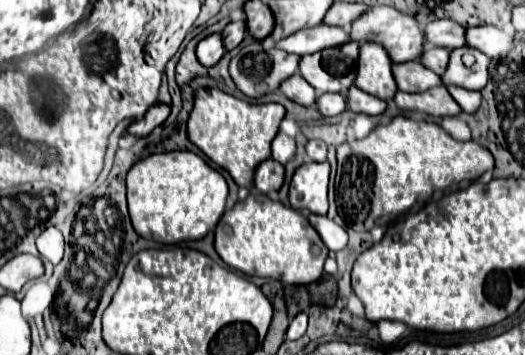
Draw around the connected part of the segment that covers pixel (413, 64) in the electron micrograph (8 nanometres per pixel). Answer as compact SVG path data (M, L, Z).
M410 61L410 63L394 63L394 79L398 83L400 91L406 93L422 93L430 87L442 85L442 79L422 65L422 61Z

